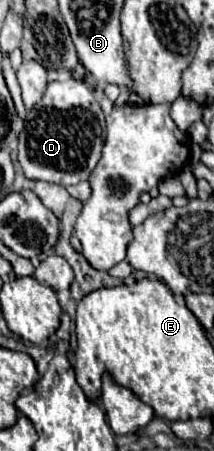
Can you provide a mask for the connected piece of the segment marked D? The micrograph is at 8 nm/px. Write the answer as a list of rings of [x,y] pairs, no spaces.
[[[51,81],[41,101],[27,111],[25,129],[19,133],[17,159],[31,181],[77,185],[85,181],[105,145],[105,115],[83,81]]]

